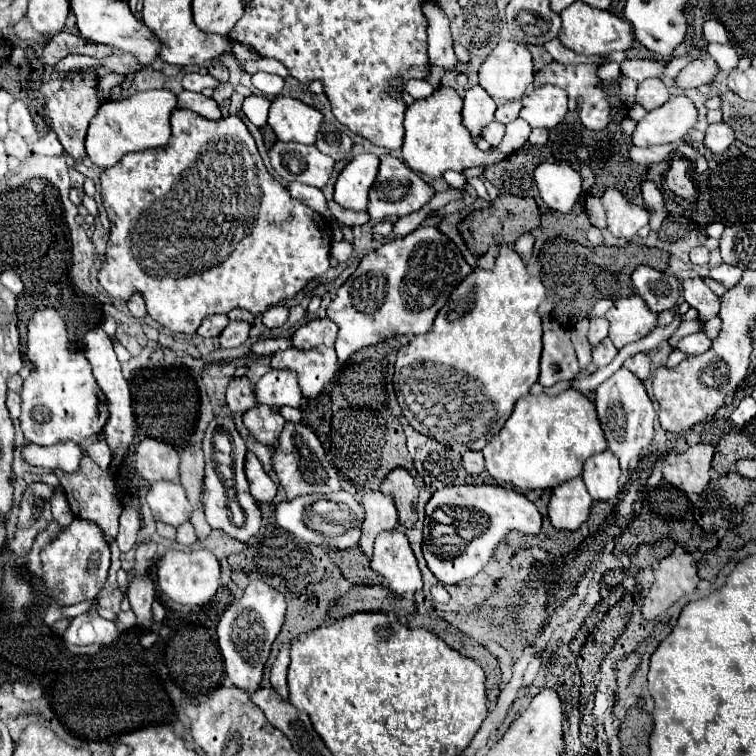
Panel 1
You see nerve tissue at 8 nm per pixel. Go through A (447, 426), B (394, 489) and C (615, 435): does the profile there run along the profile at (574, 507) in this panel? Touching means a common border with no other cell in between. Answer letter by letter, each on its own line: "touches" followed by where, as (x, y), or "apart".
A: apart
B: apart
C: apart

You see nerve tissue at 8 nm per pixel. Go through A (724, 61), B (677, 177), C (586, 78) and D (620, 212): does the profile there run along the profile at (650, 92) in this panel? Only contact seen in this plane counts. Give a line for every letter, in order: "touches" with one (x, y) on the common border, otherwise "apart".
A: apart
B: apart
C: apart
D: apart

